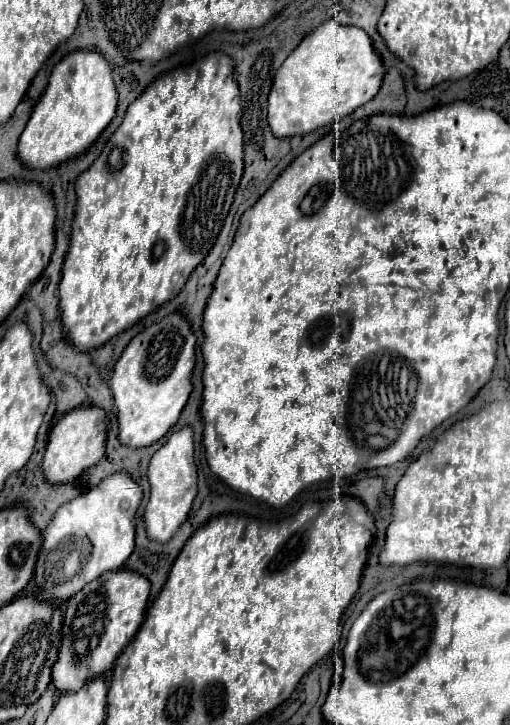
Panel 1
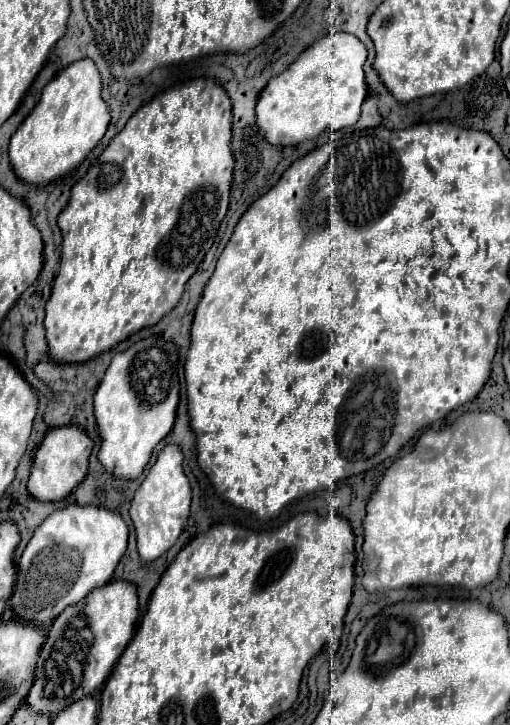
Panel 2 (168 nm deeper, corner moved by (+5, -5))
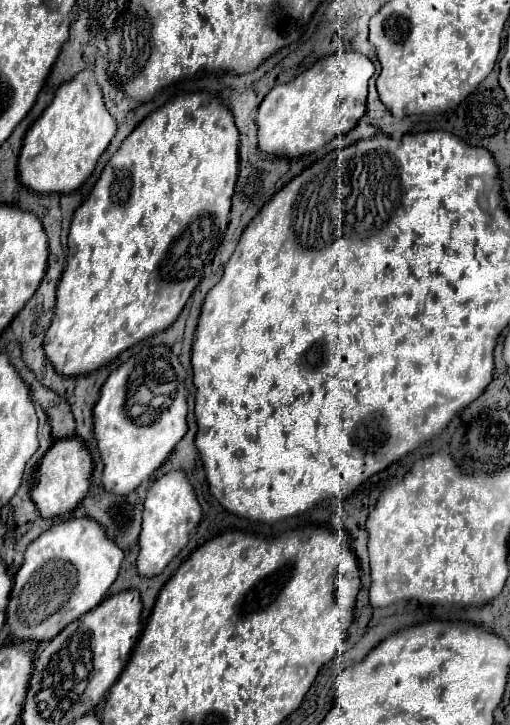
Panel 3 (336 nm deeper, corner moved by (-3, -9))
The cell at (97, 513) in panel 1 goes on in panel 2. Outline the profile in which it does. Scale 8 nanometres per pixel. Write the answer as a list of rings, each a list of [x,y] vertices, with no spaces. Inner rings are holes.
[[[70,505],[52,513],[28,541],[10,603],[20,623],[48,625],[66,607],[80,603],[92,589],[110,581],[126,551],[128,527],[118,513],[92,505]]]

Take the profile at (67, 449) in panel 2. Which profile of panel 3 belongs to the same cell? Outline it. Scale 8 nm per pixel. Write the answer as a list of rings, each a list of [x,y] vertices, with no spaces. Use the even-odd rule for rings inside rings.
[[[76,437],[54,441],[48,453],[42,457],[32,485],[32,501],[40,509],[42,517],[56,517],[72,511],[88,493],[92,475],[92,455],[86,445]]]

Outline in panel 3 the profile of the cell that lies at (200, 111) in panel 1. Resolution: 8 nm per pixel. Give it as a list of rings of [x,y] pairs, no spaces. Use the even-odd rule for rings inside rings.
[[[206,91],[194,93],[182,93],[176,95],[158,111],[150,113],[120,145],[120,149],[112,155],[108,165],[104,167],[98,183],[94,185],[88,199],[74,211],[70,233],[68,233],[68,263],[62,273],[62,279],[58,283],[56,293],[56,313],[50,329],[44,337],[44,353],[56,367],[60,375],[84,375],[90,371],[96,371],[98,367],[110,363],[116,359],[122,351],[128,347],[140,343],[146,337],[152,337],[164,329],[168,329],[178,315],[182,313],[188,297],[196,289],[196,285],[202,279],[202,271],[208,263],[212,263],[216,249],[224,237],[224,231],[228,227],[228,215],[230,215],[230,199],[234,195],[234,185],[238,179],[238,129],[234,125],[232,111],[228,105]]]

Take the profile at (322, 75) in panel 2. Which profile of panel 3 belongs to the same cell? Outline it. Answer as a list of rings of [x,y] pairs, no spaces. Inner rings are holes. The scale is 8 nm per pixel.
[[[346,51],[346,53],[322,57],[320,61],[316,61],[310,69],[306,69],[292,81],[276,85],[264,97],[264,101],[260,103],[260,109],[258,109],[256,123],[260,129],[260,133],[258,133],[260,149],[264,149],[264,153],[268,153],[268,155],[292,159],[292,157],[308,155],[308,153],[324,147],[334,137],[348,133],[350,129],[356,127],[358,119],[364,117],[364,113],[366,113],[366,85],[372,75],[374,75],[374,65],[366,55]]]

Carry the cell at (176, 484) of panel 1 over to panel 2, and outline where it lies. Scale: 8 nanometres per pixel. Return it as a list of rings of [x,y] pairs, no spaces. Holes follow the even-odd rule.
[[[168,445],[160,451],[156,463],[150,467],[146,479],[130,501],[130,517],[136,527],[140,561],[150,563],[164,555],[176,543],[190,515],[190,497],[192,489],[182,469],[182,453],[176,445]]]

